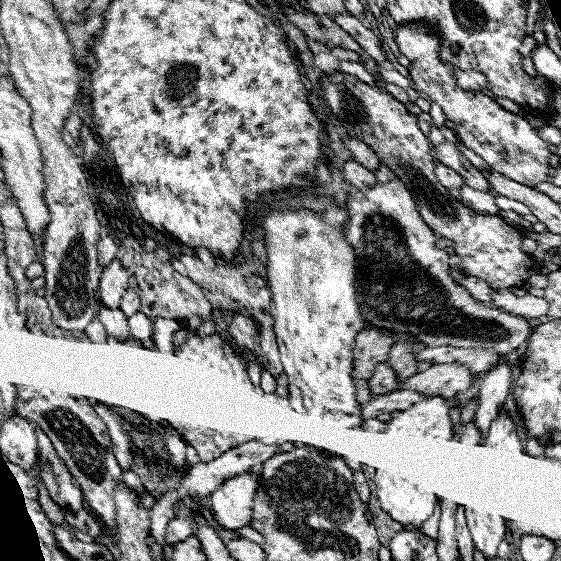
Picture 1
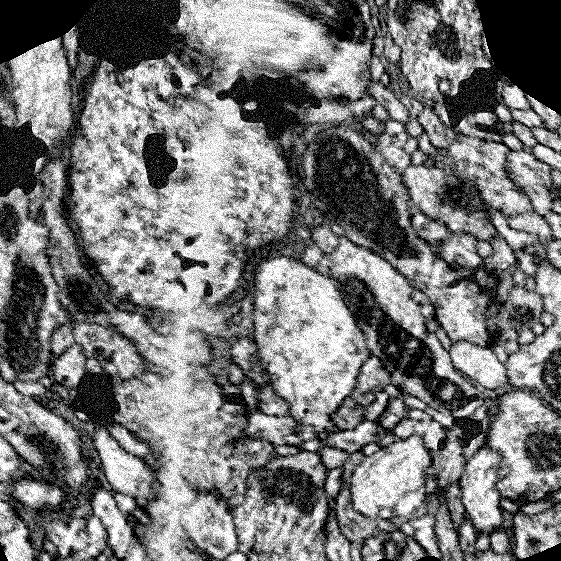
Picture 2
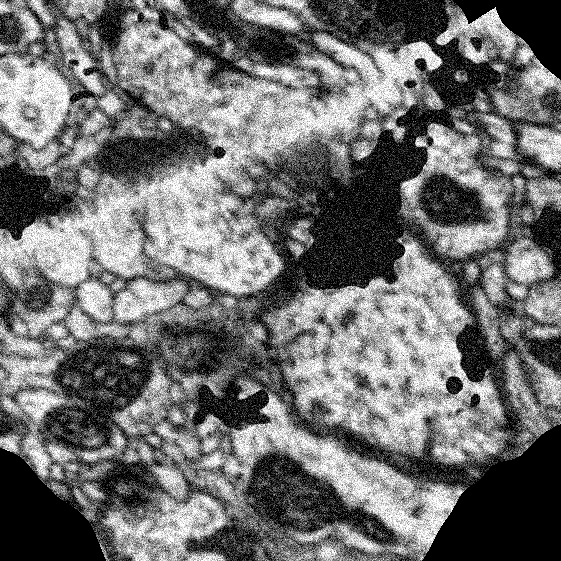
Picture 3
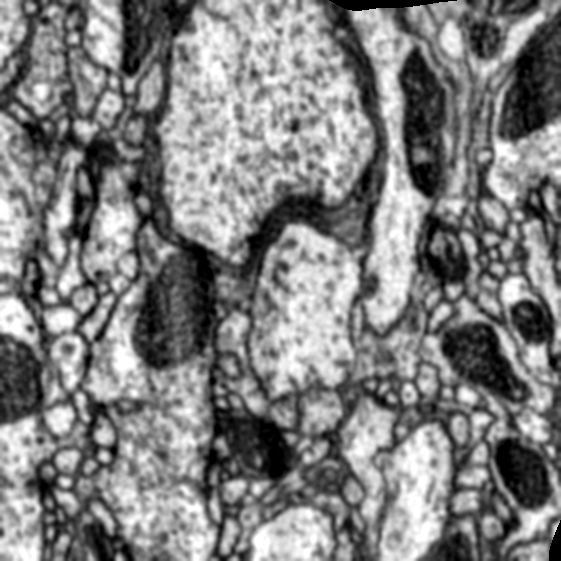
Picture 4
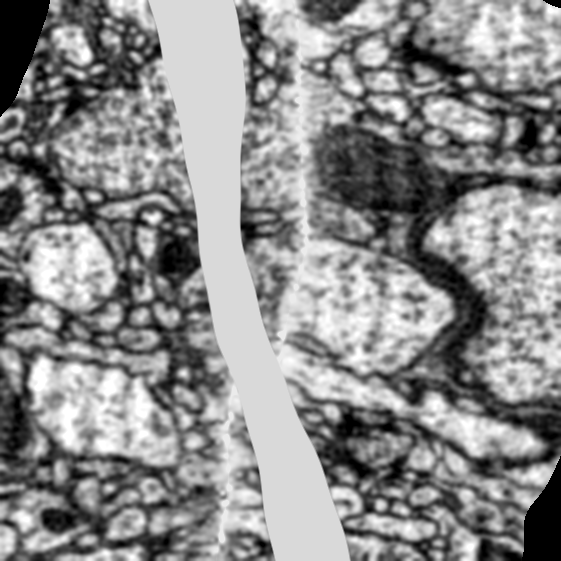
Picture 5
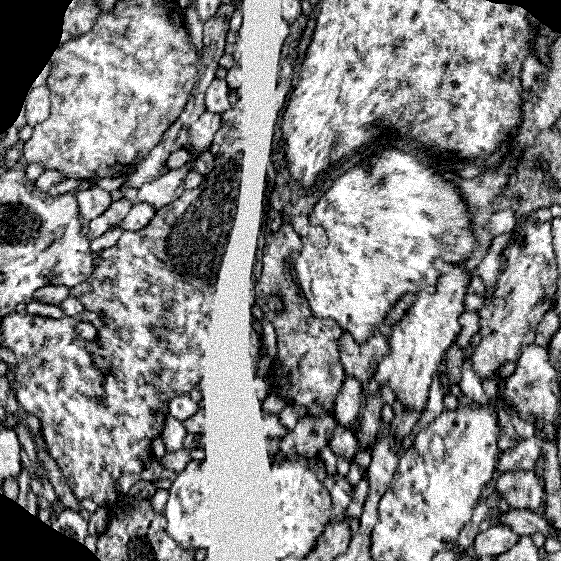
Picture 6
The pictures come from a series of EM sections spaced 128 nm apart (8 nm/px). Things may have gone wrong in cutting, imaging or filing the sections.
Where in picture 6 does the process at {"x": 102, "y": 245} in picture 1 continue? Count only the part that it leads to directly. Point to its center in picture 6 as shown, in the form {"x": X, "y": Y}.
{"x": 110, "y": 221}

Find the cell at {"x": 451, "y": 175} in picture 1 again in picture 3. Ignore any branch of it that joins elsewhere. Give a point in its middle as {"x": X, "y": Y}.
{"x": 80, "y": 326}

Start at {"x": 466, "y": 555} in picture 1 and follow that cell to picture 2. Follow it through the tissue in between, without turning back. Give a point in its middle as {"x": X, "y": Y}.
{"x": 453, "y": 491}

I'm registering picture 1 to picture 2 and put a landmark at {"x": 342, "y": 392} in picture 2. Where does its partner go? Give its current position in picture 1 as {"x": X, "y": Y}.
{"x": 342, "y": 367}

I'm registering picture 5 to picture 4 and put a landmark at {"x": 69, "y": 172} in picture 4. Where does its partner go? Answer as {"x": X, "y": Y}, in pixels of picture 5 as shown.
{"x": 548, "y": 90}

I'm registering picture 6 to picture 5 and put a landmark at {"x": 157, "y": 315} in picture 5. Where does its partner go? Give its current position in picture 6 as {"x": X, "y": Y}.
{"x": 342, "y": 422}

